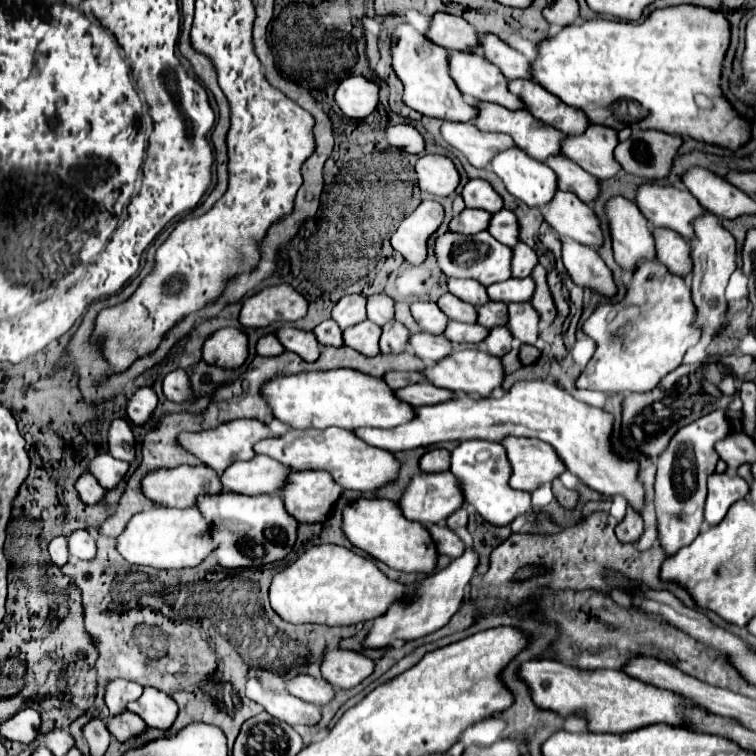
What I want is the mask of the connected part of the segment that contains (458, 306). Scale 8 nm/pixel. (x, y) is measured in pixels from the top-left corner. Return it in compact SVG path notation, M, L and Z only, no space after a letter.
M444 294L438 298L436 302L440 306L440 310L450 318L450 320L458 320L458 322L476 322L476 308L468 302L462 302L460 298L456 298L454 294Z

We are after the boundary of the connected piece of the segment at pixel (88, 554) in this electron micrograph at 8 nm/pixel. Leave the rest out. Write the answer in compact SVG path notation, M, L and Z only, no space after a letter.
M74 530L68 536L68 552L80 560L92 560L96 556L96 540L88 530Z

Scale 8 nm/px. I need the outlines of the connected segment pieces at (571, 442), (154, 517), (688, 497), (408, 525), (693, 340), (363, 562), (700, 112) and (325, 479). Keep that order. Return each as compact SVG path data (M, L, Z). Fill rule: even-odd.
M544 378L544 380L534 380L534 382L526 382L526 380L518 380L514 382L514 386L504 392L500 398L478 398L474 400L472 396L464 394L458 396L454 400L446 400L442 404L432 404L432 406L422 406L414 410L416 416L396 428L358 428L354 430L354 436L358 436L360 440L364 440L370 446L388 450L388 452L398 452L398 450L410 450L410 448L418 448L418 446L430 446L430 444L438 444L438 442L462 442L462 440L494 440L500 442L504 436L526 436L526 438L538 438L542 442L548 442L550 446L554 446L554 450L558 452L560 460L564 462L564 466L576 474L586 486L590 486L592 490L604 494L604 496L616 496L622 494L626 496L626 500L630 502L630 506L634 506L638 512L642 512L644 508L644 488L642 484L636 480L636 472L638 472L638 462L630 460L624 462L620 458L616 458L610 450L610 432L612 432L612 422L614 416L604 412L602 408L590 406L586 402L580 402L576 398L572 398L562 386L558 386L556 380L552 378Z
M152 506L140 514L136 514L124 528L124 532L116 538L118 554L136 566L152 566L160 570L178 570L188 566L198 566L214 548L214 540L210 536L210 526L198 512L198 508L162 508Z
M714 410L696 422L680 428L670 440L668 448L658 458L656 474L656 516L658 516L658 542L666 554L678 552L682 546L688 546L698 534L700 524L704 522L704 500L706 500L706 478L714 472L718 454L714 444L730 432L730 422L724 416L724 410Z
M360 496L356 502L344 506L342 510L342 532L344 536L360 550L370 554L372 558L384 562L386 566L400 572L426 572L430 574L436 564L436 546L428 534L428 530L410 522L402 516L396 502L386 498L366 498Z
M640 260L632 272L630 286L626 288L626 294L620 302L602 300L594 312L586 318L582 324L582 330L586 336L590 336L596 342L596 352L590 358L588 366L576 380L576 388L592 388L604 394L616 394L616 392L648 392L658 384L668 372L680 366L682 356L688 348L698 344L702 338L702 328L694 326L696 318L696 306L692 302L690 282L684 276L672 274L664 264L658 260Z
M318 544L304 550L296 562L282 568L270 584L270 604L274 612L292 624L356 624L378 618L404 594L404 586L386 578L372 560L336 544Z
M686 4L666 6L650 12L644 22L614 22L594 18L582 24L568 24L560 30L560 34L538 42L538 56L530 64L530 74L564 104L582 110L594 124L614 130L622 130L626 126L654 128L736 150L750 138L750 124L736 116L728 100L724 100L720 94L720 72L728 42L730 24L722 12ZM696 94L710 96L712 108L700 108L694 104Z
M292 472L282 486L282 500L286 512L298 522L324 522L338 500L342 488L328 472Z

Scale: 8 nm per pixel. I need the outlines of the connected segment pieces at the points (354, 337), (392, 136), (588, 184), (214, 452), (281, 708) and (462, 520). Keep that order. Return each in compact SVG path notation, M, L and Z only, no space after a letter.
M370 320L354 324L354 328L346 328L344 332L344 344L364 356L380 354L378 338L380 338L380 328L376 324L370 324Z
M408 124L386 128L386 140L390 146L396 146L408 154L420 154L424 150L424 138Z
M564 154L548 156L546 164L558 176L558 190L572 192L584 202L590 202L598 196L598 180L586 170L582 170L578 164L574 164L570 158L566 158Z
M234 420L234 422L226 422L226 424L220 424L220 426L216 426L216 428L210 428L210 430L198 430L198 432L188 432L188 430L184 430L184 432L180 432L178 434L178 444L186 450L186 452L190 452L190 454L194 454L202 464L206 464L206 466L210 466L212 470L216 470L216 472L222 472L222 470L226 470L232 462L236 462L236 460L250 460L252 456L254 456L254 452L252 452L252 446L258 442L258 440L262 440L262 438L274 438L274 436L278 436L278 434L274 434L272 430L268 430L260 420Z
M250 678L246 682L246 696L256 704L264 706L266 712L290 726L296 724L318 724L320 708L316 704L308 704L298 700L286 692L274 692L262 686L258 678Z
M462 506L462 508L458 508L458 512L450 514L450 516L448 516L448 520L446 520L446 524L448 524L450 528L466 526L466 522L468 522L468 512L466 512L466 508L464 508L464 506Z

